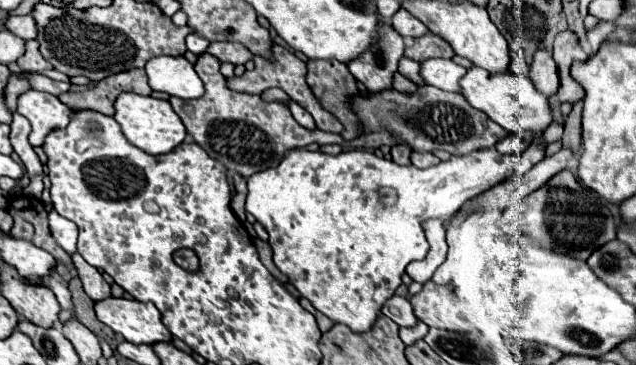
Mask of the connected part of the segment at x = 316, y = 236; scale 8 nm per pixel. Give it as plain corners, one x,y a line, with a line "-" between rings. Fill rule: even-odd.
491,147
477,149
461,157
451,157
435,167
417,169
413,165
401,167
363,149
343,151
339,155
297,149
289,151
289,155
285,155
275,169
261,171
261,175
247,179
247,211
269,233
273,263
289,277
301,297
309,299
311,305
333,323
343,323
353,331
369,331
381,315
381,305
385,299
389,299
401,285
405,267
415,259
423,259
429,251
421,223
433,217
451,217
465,201
513,177
519,161
519,155
503,155
-
383,189
395,191
393,205
385,205
381,201

